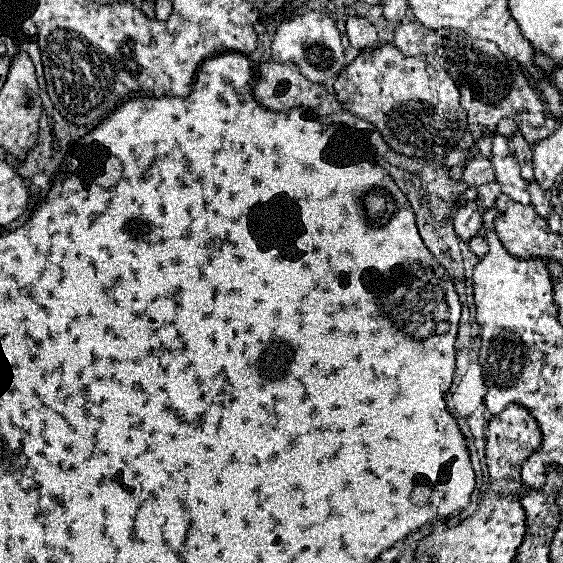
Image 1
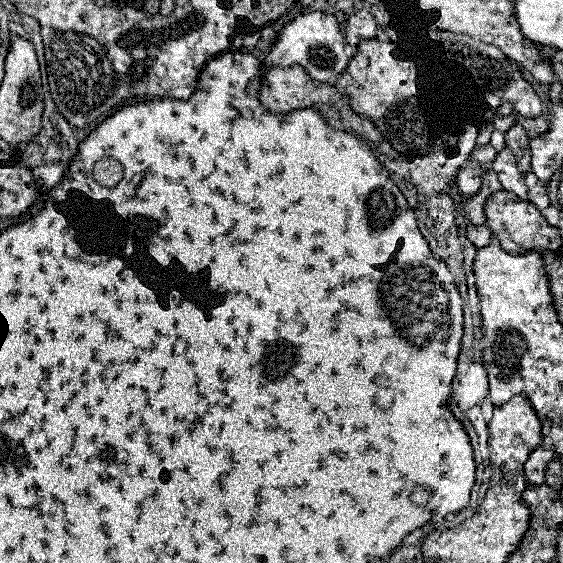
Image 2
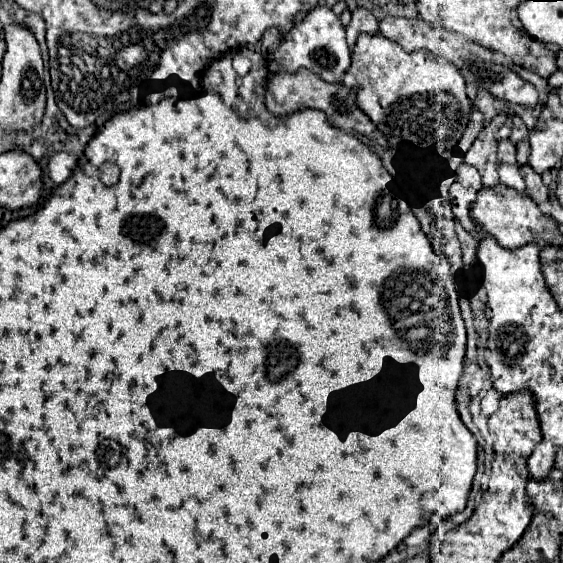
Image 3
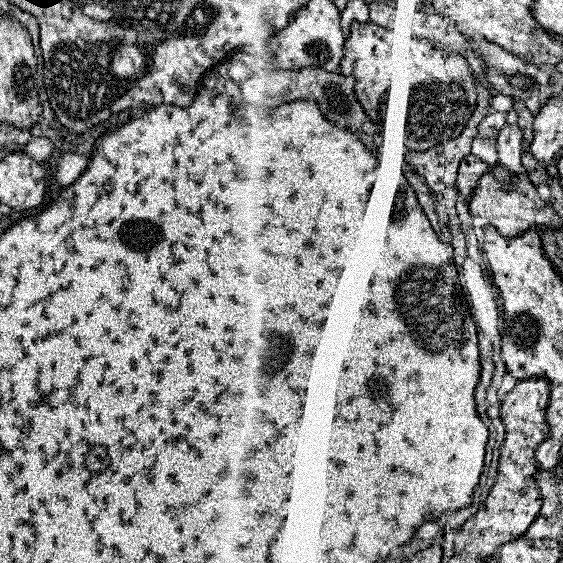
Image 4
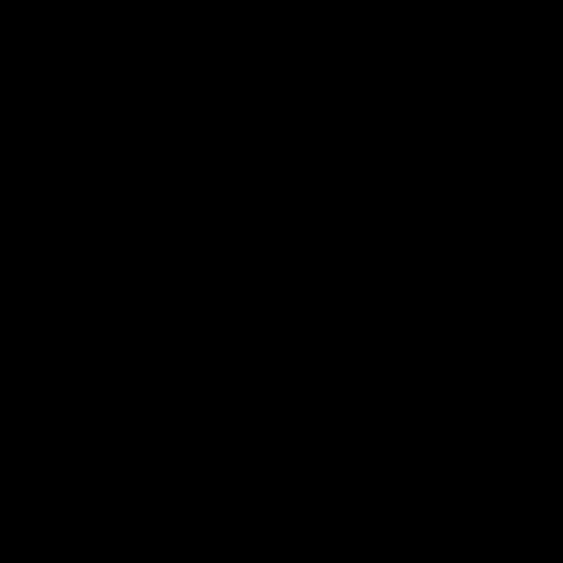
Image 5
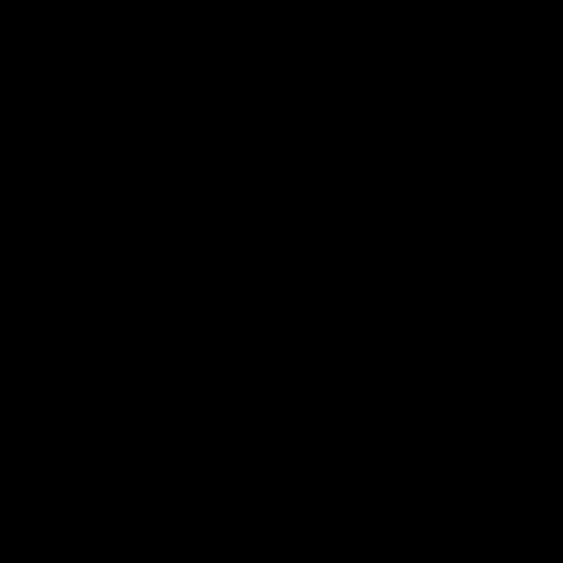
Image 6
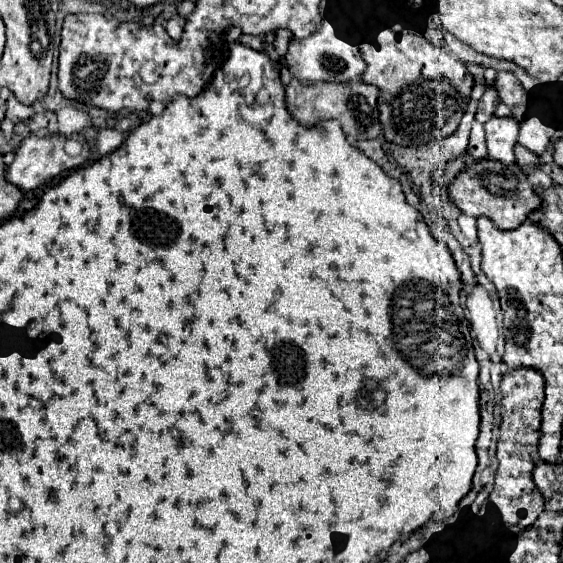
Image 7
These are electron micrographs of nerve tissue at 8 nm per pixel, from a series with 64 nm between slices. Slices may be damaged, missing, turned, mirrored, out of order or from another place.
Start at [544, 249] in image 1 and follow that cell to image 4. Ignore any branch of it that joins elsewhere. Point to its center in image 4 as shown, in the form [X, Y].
[510, 212]

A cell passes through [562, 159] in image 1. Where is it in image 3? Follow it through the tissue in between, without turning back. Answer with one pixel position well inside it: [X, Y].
[548, 142]

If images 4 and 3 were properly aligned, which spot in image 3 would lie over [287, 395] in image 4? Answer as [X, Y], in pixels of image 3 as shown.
[298, 404]

